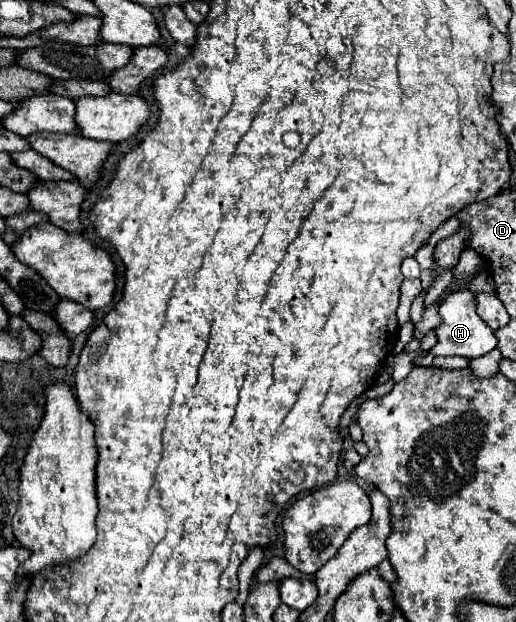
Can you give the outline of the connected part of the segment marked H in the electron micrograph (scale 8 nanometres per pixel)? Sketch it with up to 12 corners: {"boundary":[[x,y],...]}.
{"boundary":[[475,293],[439,307],[433,355],[479,357],[497,345],[477,317]]}

